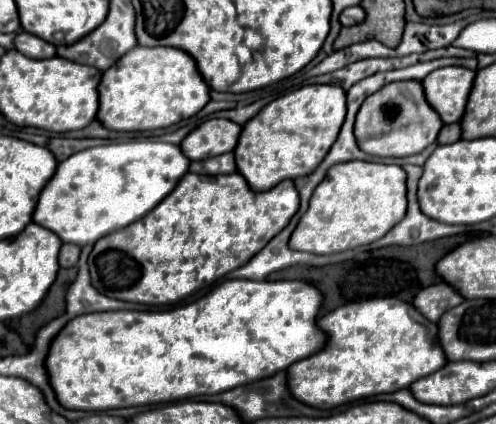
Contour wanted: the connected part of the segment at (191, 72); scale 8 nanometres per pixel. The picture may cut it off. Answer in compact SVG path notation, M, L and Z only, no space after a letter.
M134 47L130 53L120 57L110 69L102 73L98 85L98 113L96 119L112 131L150 131L178 123L180 117L192 117L210 99L210 89L200 77L196 63L188 53L172 47Z

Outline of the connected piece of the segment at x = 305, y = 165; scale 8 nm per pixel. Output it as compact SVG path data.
M306 85L262 107L244 127L234 149L240 175L256 191L270 189L284 179L312 173L336 141L346 117L346 93L336 85Z

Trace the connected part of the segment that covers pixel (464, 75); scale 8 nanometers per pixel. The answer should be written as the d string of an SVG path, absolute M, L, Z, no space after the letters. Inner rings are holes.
M442 67L422 79L426 101L444 123L458 123L464 115L474 75L464 67Z

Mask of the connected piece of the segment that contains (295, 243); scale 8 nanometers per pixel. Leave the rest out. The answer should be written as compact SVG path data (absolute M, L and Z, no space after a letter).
M348 161L338 163L328 169L324 181L316 187L310 197L310 207L298 221L288 245L294 251L308 251L316 255L332 255L346 249L354 249L360 245L368 245L378 241L404 217L406 209L406 173L400 165L384 165L384 163L368 163L368 161Z

